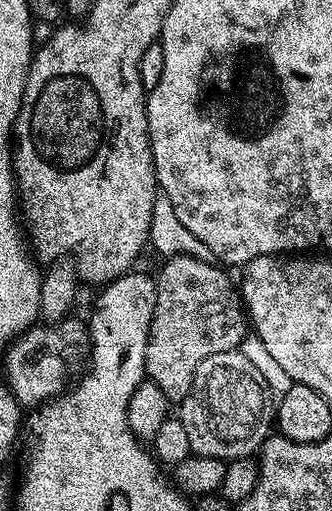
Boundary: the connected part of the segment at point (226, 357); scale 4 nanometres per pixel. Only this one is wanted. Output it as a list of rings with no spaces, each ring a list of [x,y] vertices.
[[[239,349],[205,357],[193,377],[189,393],[181,400],[181,418],[196,456],[224,461],[254,456],[273,431],[277,399],[265,377]]]

